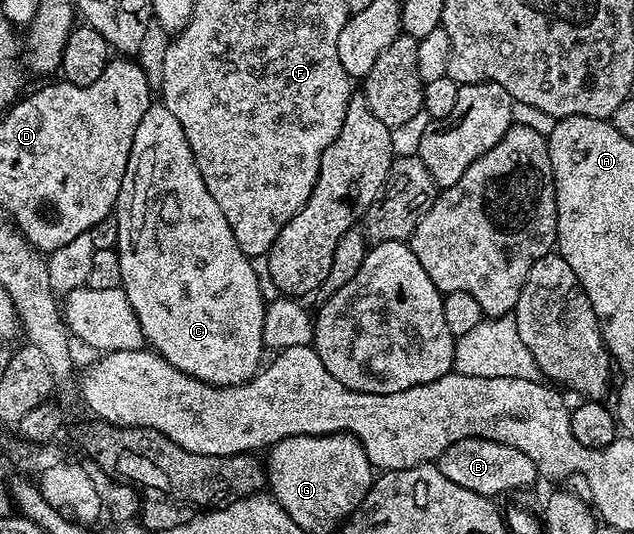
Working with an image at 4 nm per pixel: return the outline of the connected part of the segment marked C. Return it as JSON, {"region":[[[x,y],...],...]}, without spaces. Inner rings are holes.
{"region":[[[160,102],[150,103],[148,110],[143,114],[132,139],[131,154],[128,155],[127,170],[123,174],[123,186],[119,190],[115,220],[117,216],[117,244],[115,251],[119,258],[119,270],[121,271],[120,288],[127,294],[127,302],[131,302],[131,310],[139,318],[139,326],[143,326],[146,345],[158,356],[162,356],[175,370],[183,370],[196,380],[202,380],[208,384],[215,384],[219,388],[229,388],[233,384],[245,384],[252,380],[262,367],[261,352],[266,351],[265,338],[265,298],[263,285],[253,269],[253,261],[243,250],[239,250],[239,242],[235,242],[235,234],[231,234],[231,226],[227,226],[227,218],[223,218],[223,210],[219,210],[219,202],[211,198],[211,190],[207,190],[207,182],[203,182],[203,174],[199,174],[199,166],[191,153],[190,143],[187,142],[183,126],[175,118],[171,110],[167,110],[165,104]]]}

